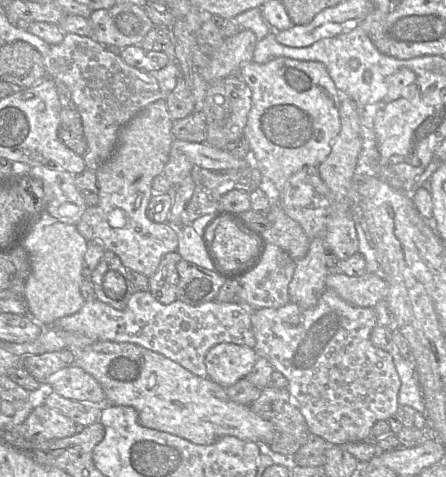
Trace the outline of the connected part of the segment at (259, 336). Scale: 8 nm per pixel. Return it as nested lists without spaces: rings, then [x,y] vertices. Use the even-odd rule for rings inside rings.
[[[326,288],[313,308],[302,309],[293,302],[278,309],[261,308],[253,312],[251,322],[257,356],[266,358],[274,370],[286,377],[287,390],[311,434],[335,445],[361,442],[369,436],[376,422],[387,421],[396,414],[400,378],[390,353],[376,348],[370,341],[370,334],[377,325],[373,307],[354,306]]]

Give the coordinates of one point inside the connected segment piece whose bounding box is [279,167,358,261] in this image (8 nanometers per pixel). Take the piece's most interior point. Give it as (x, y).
(305, 198)

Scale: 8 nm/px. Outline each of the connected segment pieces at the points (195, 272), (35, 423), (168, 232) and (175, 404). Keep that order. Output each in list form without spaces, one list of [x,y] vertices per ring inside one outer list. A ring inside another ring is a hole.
[[[183,259],[177,264],[177,271],[179,274],[177,300],[189,305],[215,300],[225,282],[214,271]]]
[[[37,404],[27,418],[11,430],[26,439],[58,439],[76,434],[78,425],[58,410]]]
[[[165,99],[157,100],[148,106],[146,106],[144,109],[142,109],[138,114],[136,114],[126,125],[124,125],[118,132],[118,143],[114,150],[114,153],[109,158],[108,161],[106,161],[102,166],[100,166],[96,171],[96,177],[97,177],[97,183],[99,187],[99,201],[95,206],[90,206],[86,209],[84,214],[82,215],[80,221],[76,225],[79,233],[87,240],[87,241],[99,241],[106,250],[110,250],[113,253],[115,253],[120,260],[122,261],[123,265],[129,270],[129,271],[135,271],[139,272],[148,278],[153,276],[155,272],[157,271],[159,264],[161,260],[164,258],[164,256],[168,253],[176,252],[178,248],[178,230],[173,225],[171,225],[169,222],[166,223],[157,223],[149,219],[147,215],[147,208],[148,204],[150,202],[150,199],[153,195],[152,192],[152,181],[154,178],[160,174],[163,174],[163,170],[165,165],[168,162],[169,159],[169,153],[172,148],[172,143],[174,140],[173,134],[172,134],[172,122],[173,119],[171,118],[169,111],[166,106]]]
[[[95,342],[76,351],[75,364],[97,380],[107,404],[133,407],[138,412],[139,423],[146,428],[200,445],[212,444],[223,436],[251,440],[261,446],[269,446],[274,439],[273,425],[254,413],[250,406],[232,401],[225,388],[142,346]]]

